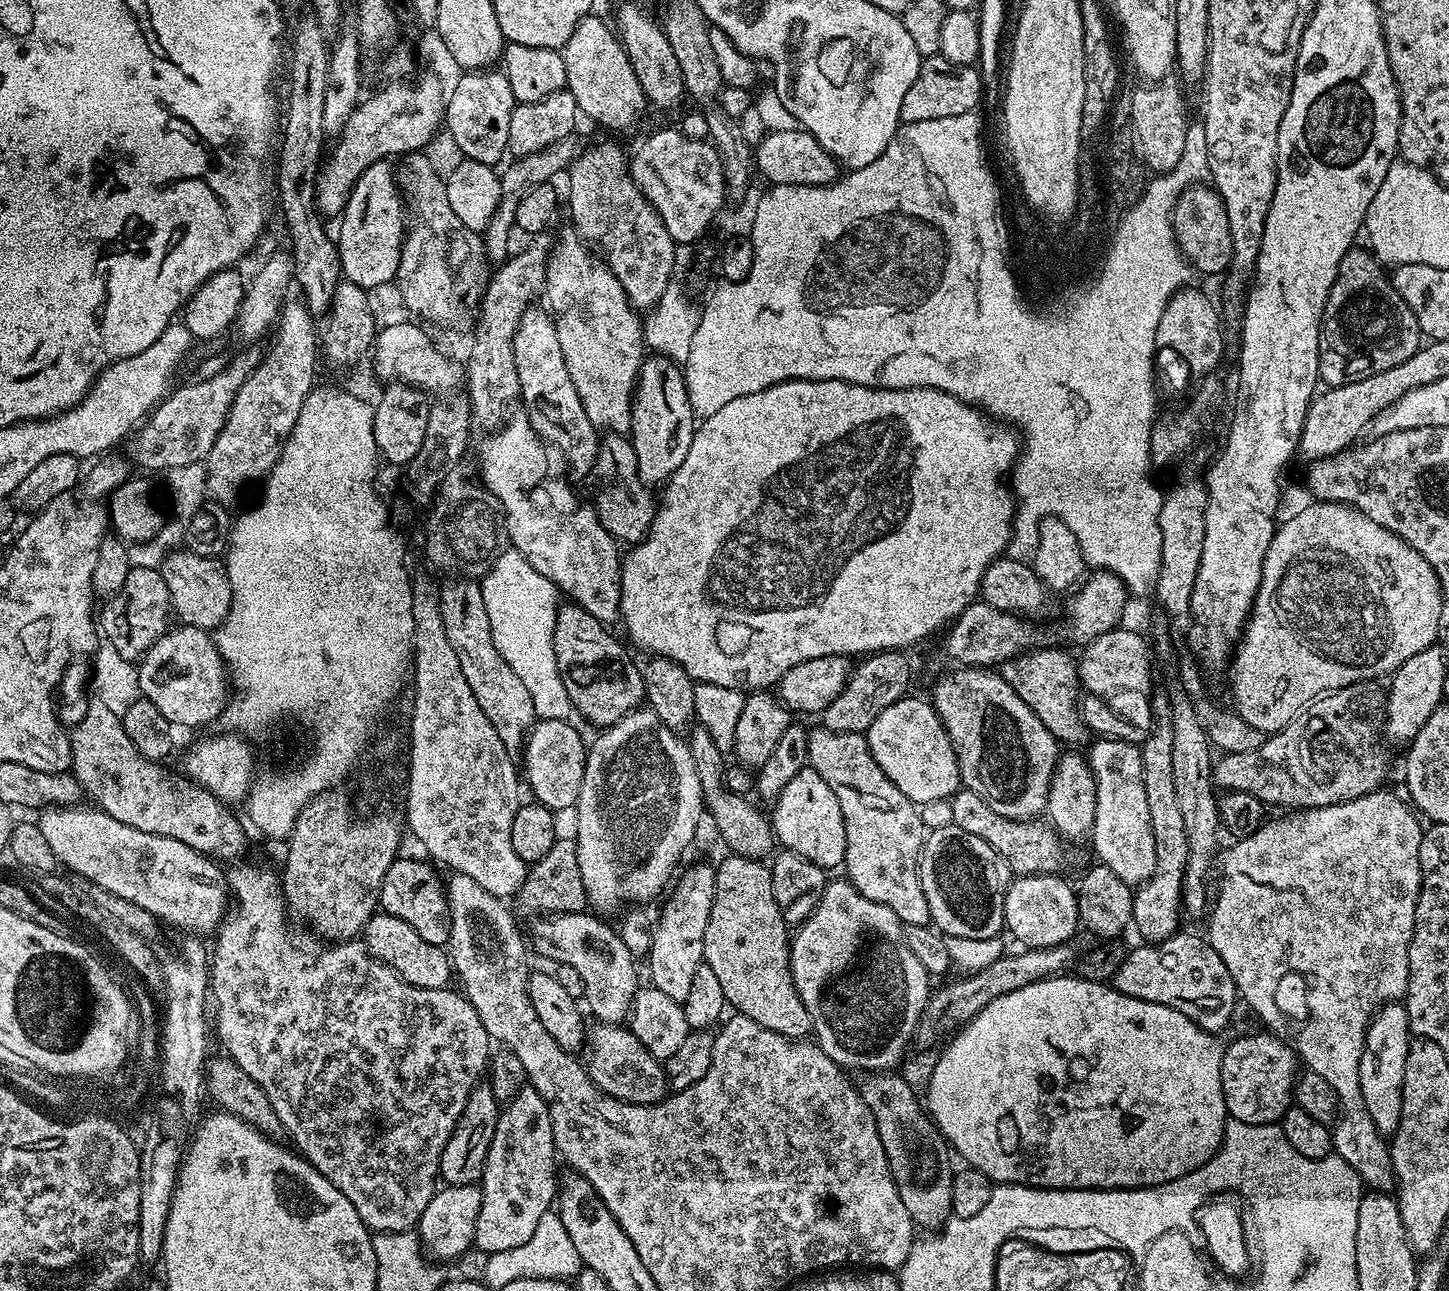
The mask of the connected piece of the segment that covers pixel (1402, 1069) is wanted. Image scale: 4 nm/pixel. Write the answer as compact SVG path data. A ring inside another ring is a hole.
M1393 1002L1385 1004L1376 1011L1372 1021L1368 1023L1368 1033L1364 1035L1364 1049L1358 1066L1358 1082L1362 1086L1362 1098L1370 1118L1374 1122L1377 1132L1385 1138L1395 1136L1398 1130L1398 1122L1402 1118L1402 1086L1406 1078L1406 1054L1410 1043L1408 1031L1408 1012L1403 1003Z

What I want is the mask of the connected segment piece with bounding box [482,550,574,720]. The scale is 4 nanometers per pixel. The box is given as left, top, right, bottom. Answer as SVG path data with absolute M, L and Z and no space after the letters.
M515 550L501 551L491 561L483 577L482 587L486 614L490 614L494 646L498 646L498 654L502 654L506 666L518 674L522 686L530 690L537 717L541 720L568 720L574 709L564 692L552 645L558 607L557 593L540 592L542 584L536 572L530 562L526 562L526 558L522 558L522 554Z

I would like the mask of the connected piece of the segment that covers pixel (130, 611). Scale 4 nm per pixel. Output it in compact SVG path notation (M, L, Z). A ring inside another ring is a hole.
M129 567L126 574L126 582L122 582L122 590L118 590L111 598L103 601L104 609L99 609L98 624L102 629L102 636L112 643L112 648L124 660L139 661L158 638L162 638L170 627L170 617L173 615L172 603L170 602L170 590L166 590L164 573L160 568Z

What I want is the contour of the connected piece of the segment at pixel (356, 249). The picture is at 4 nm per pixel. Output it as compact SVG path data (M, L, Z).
M379 160L360 175L354 190L348 195L348 201L338 220L340 223L340 236L338 235L340 271L343 279L365 290L380 288L383 284L391 285L395 281L400 261L400 245L404 242L406 205L402 199L397 173L394 168L392 172L390 165L388 160Z

